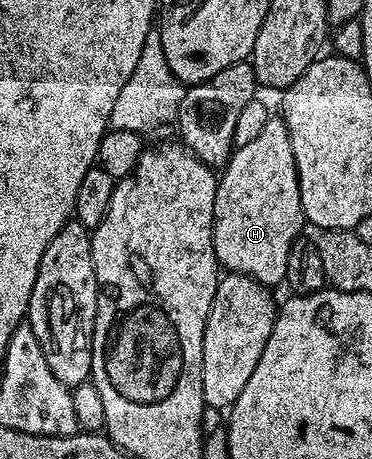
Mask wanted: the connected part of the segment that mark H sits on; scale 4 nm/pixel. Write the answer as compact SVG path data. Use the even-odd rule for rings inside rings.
M271 118L247 146L234 147L225 167L220 169L213 211L213 245L218 265L226 273L238 272L266 286L280 285L287 274L287 254L291 254L291 246L302 235L304 228L301 227L306 224L303 202L299 198L295 154L291 154L291 134L287 134L284 120Z

